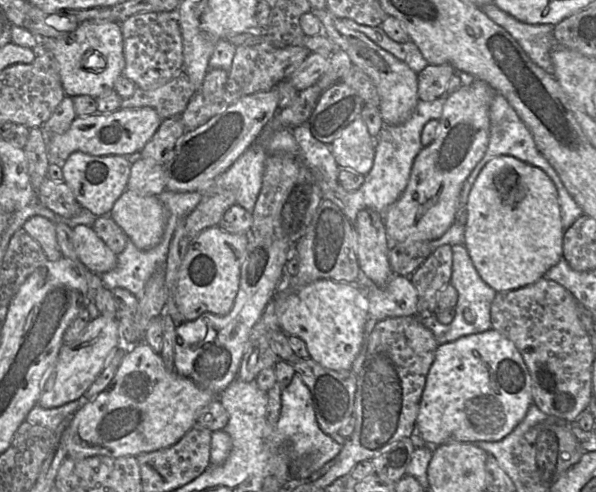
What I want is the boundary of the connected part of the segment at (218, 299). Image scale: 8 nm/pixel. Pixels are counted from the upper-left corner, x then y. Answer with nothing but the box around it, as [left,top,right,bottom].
[176,225,248,321]

